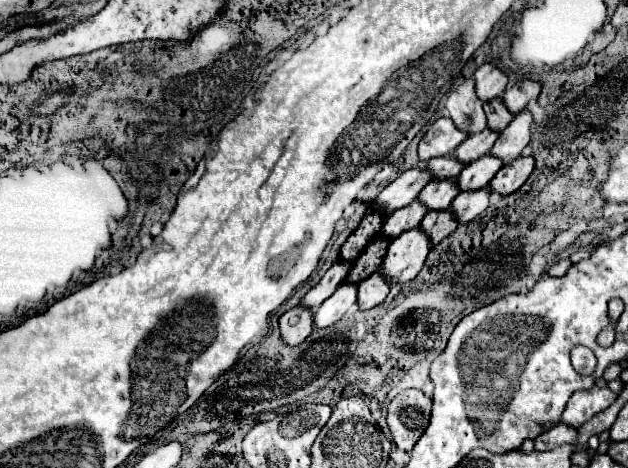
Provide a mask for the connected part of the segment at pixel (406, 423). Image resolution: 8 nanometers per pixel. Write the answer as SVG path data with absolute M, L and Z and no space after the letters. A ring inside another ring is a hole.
M406 389L398 393L388 407L388 427L394 443L402 451L412 451L430 421L430 397L420 389Z

